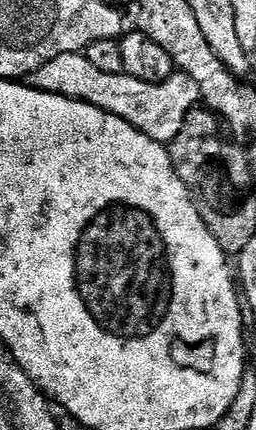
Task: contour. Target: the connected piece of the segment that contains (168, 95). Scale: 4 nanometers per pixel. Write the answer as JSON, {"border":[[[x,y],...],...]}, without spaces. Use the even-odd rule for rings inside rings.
{"border":[[[80,52],[60,54],[60,58],[44,62],[40,70],[30,75],[28,83],[30,87],[38,88],[41,92],[82,100],[86,104],[112,113],[121,120],[129,122],[146,137],[165,144],[174,140],[176,134],[183,129],[187,117],[201,101],[199,87],[188,75],[175,72],[164,82],[156,84],[144,82],[126,73],[105,74],[97,70],[96,66]]]}

